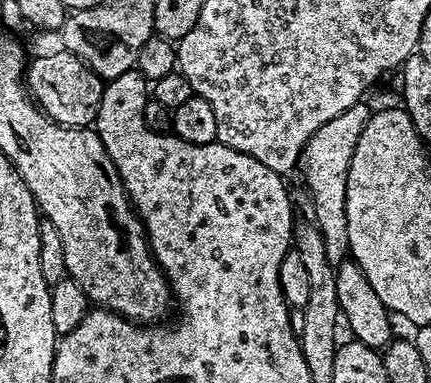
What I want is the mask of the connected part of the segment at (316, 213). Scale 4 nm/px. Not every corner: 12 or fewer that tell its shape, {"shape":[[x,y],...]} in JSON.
{"shape":[[364,101],[326,121],[302,156],[310,215],[334,265],[350,255],[346,177]]}

